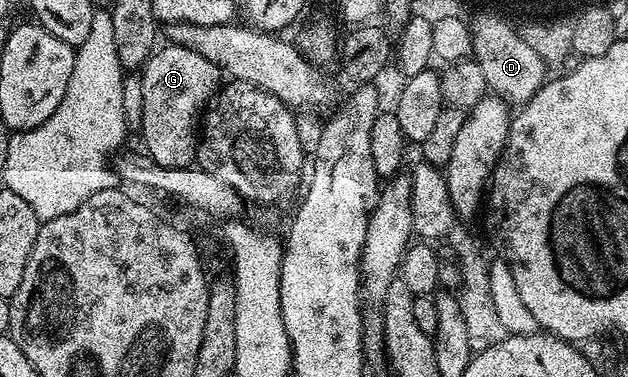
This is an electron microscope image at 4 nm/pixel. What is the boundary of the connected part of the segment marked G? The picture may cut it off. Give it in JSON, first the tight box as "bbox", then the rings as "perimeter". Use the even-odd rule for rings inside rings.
{"bbox":[138,43,222,169],"perimeter":[[[171,43],[165,46],[153,52],[140,73],[142,123],[138,133],[144,136],[143,148],[154,163],[186,169],[195,162],[202,114],[221,88],[222,74],[217,65],[210,63],[210,59],[202,59],[198,51]]]}

